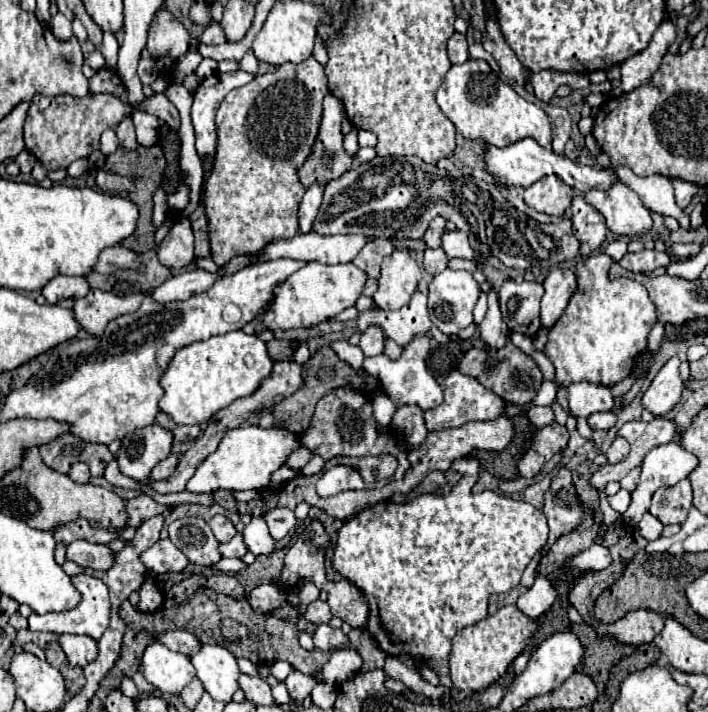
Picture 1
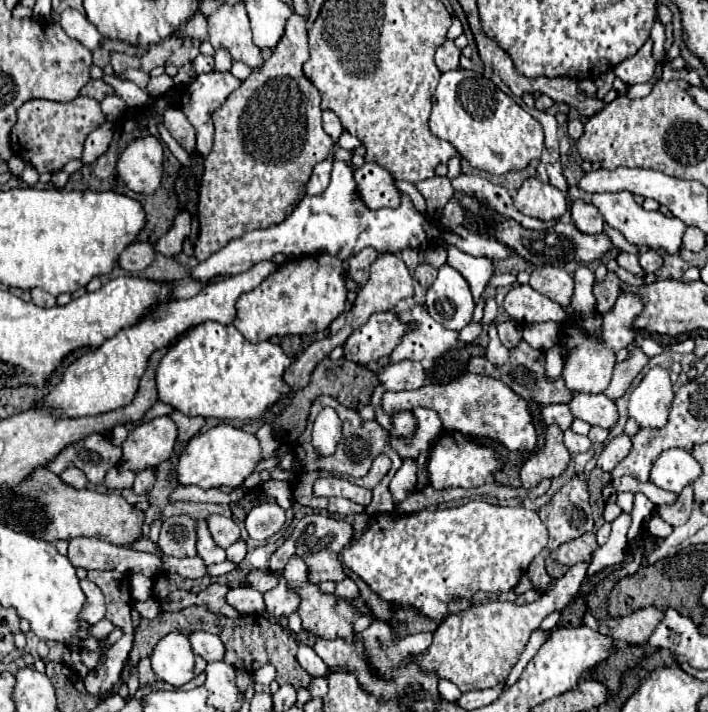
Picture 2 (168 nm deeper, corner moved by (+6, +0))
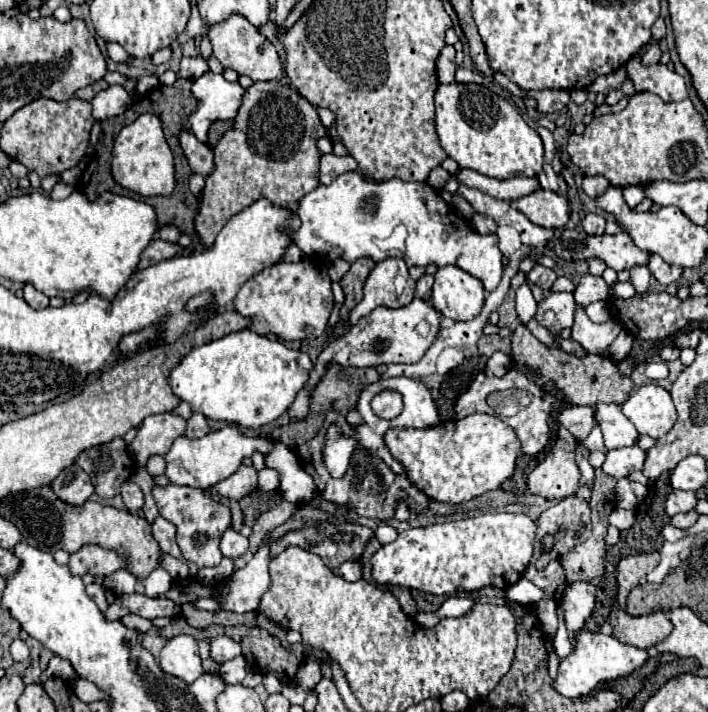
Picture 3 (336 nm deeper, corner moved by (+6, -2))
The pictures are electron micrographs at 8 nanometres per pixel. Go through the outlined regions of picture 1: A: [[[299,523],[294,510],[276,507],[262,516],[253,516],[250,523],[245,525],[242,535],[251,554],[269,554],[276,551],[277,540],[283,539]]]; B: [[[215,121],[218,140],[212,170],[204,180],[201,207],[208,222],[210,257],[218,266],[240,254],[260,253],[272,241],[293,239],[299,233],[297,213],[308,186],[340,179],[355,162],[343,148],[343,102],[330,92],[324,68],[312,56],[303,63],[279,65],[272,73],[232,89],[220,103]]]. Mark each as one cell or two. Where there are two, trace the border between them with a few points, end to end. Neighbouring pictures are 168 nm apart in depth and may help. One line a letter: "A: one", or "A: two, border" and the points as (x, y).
A: two, border (262, 515), (268, 530), (277, 539)
B: two, border (329, 92), (322, 98), (317, 134), (306, 159), (297, 170), (298, 180), (306, 189)

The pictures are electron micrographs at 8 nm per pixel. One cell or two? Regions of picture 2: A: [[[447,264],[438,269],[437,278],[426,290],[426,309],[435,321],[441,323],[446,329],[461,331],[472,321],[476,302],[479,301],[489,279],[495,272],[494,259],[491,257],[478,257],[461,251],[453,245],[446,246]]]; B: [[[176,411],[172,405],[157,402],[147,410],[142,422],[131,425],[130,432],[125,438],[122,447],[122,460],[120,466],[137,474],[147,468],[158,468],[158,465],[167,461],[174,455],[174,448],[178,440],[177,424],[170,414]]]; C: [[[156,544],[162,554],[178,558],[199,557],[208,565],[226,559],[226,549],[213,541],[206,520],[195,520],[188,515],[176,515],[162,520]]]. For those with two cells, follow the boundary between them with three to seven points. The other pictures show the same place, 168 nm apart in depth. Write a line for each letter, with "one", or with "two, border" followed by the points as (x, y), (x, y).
A: two, border (447, 264), (452, 266), (464, 278), (475, 302)
B: two, border (169, 416), (159, 415), (141, 422)
C: two, border (196, 520), (196, 538), (196, 555)

